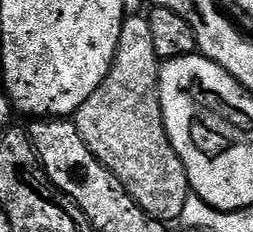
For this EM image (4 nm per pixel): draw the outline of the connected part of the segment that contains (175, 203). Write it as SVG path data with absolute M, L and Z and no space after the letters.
M125 17L122 32L118 36L116 55L112 61L112 71L102 86L82 104L74 115L74 121L86 148L97 158L111 174L118 176L118 180L126 188L131 198L153 198L158 204L164 202L172 216L179 216L183 205L186 204L190 187L186 168L182 160L174 152L164 127L164 117L160 105L160 67L161 59L154 52L154 39L150 37L150 24L147 17Z

